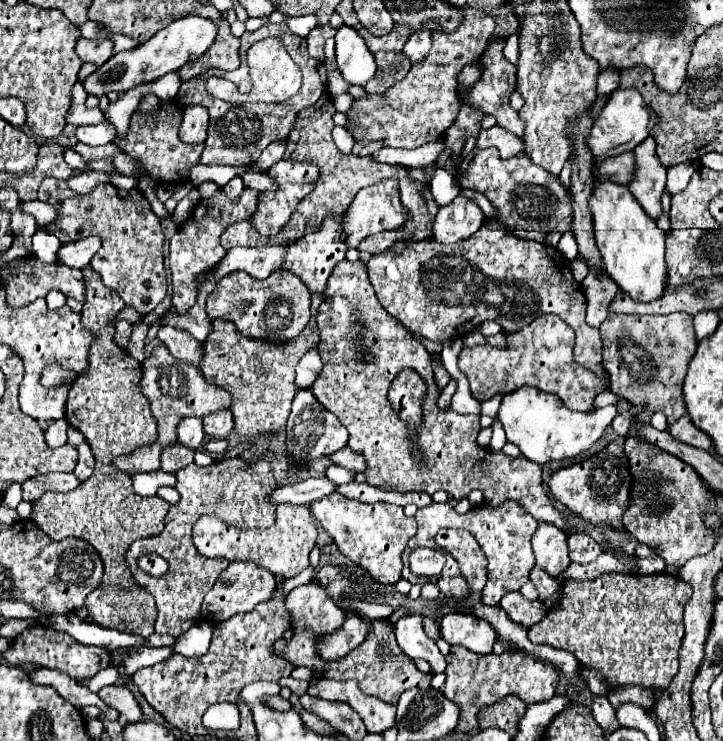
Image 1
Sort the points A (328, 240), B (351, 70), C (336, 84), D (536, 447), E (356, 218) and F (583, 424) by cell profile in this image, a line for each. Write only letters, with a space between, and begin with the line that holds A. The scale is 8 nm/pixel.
A
B
C
D F
E

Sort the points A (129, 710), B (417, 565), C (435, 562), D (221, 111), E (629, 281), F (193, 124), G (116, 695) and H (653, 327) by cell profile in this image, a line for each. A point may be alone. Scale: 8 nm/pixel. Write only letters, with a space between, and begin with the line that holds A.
A G
B C
D
E
F
H

